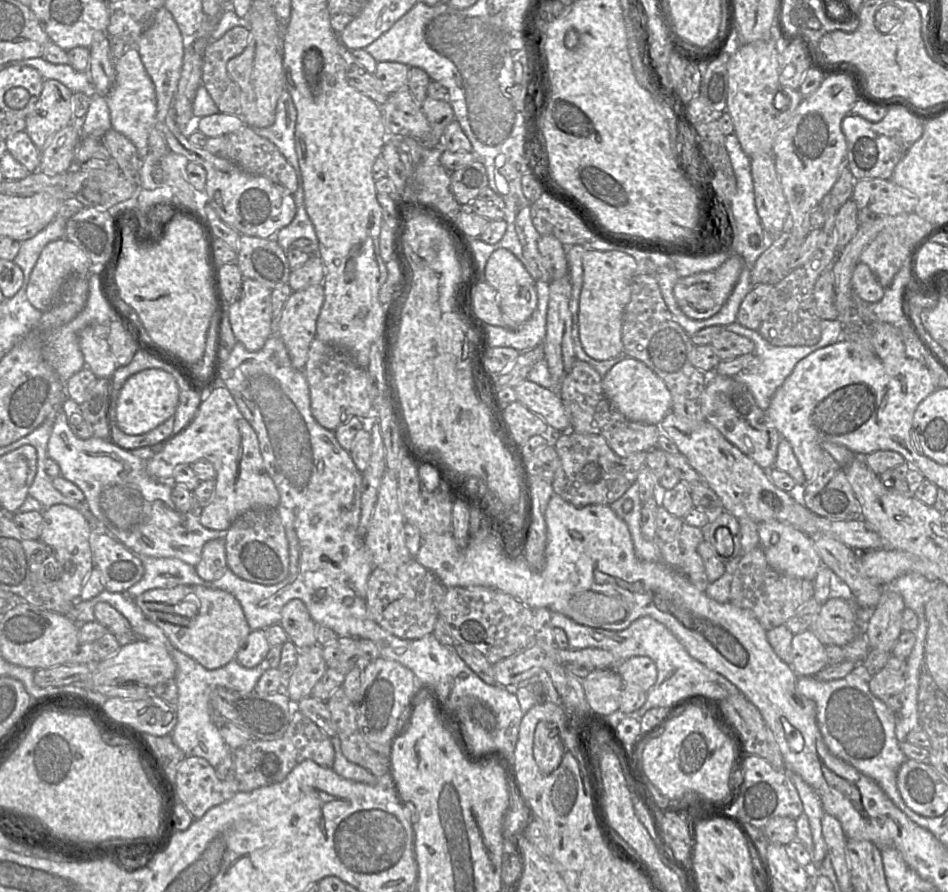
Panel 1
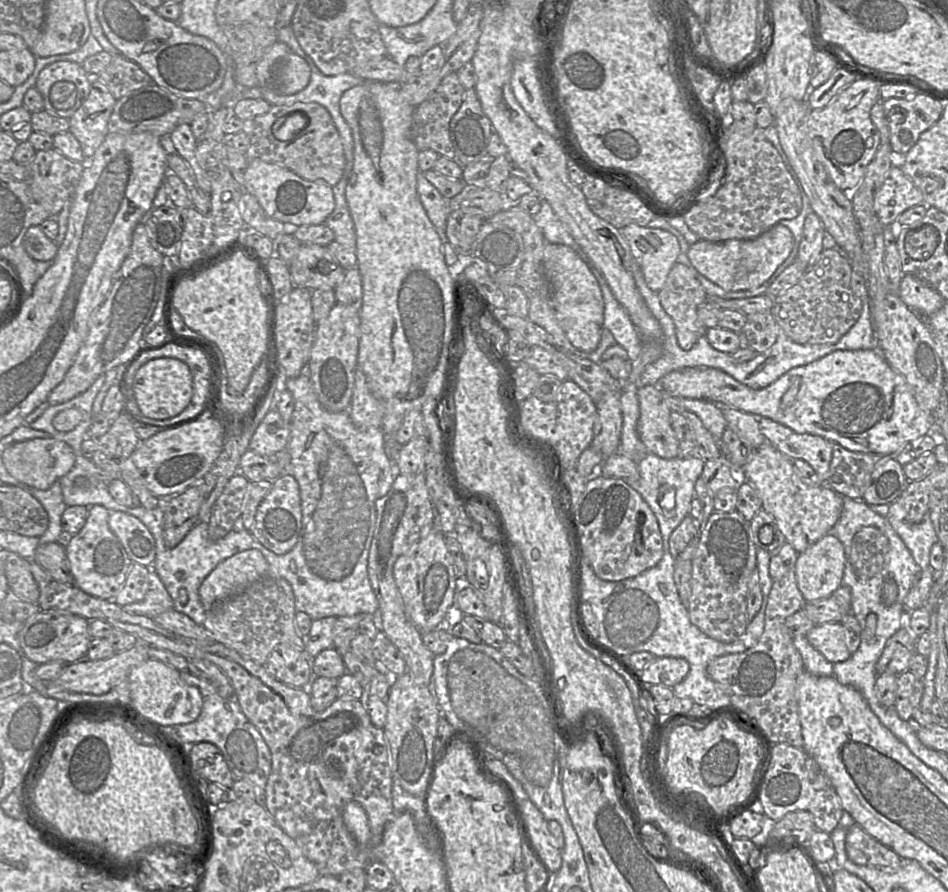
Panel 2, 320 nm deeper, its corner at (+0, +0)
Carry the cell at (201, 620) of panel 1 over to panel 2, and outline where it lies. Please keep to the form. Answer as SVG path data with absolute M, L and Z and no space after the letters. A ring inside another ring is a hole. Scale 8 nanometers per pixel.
M255 549L245 550L221 561L203 580L198 595L208 612L216 602L221 602L243 592L254 582L269 575L269 564L263 554Z

